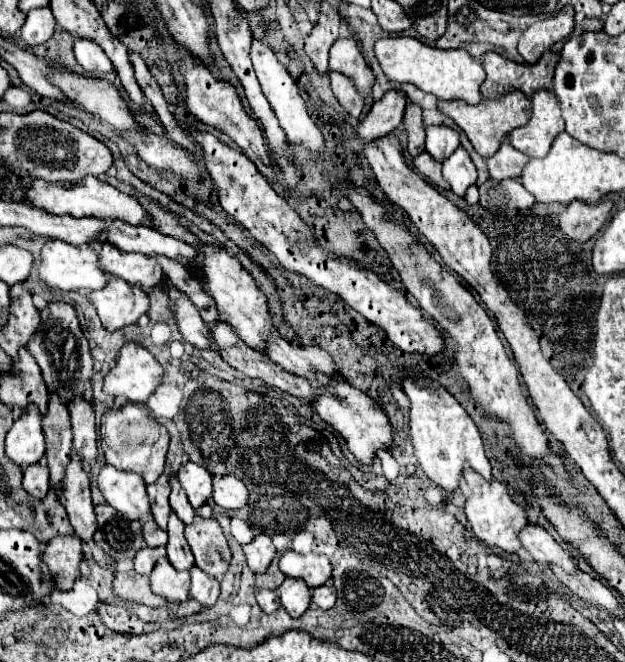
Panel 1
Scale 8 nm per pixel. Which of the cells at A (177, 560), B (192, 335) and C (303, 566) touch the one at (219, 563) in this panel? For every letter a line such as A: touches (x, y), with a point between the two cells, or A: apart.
A: touches (188, 545)
B: apart
C: apart

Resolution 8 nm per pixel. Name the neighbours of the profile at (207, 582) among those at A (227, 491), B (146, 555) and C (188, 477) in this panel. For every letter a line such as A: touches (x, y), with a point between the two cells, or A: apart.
A: apart
B: apart
C: apart

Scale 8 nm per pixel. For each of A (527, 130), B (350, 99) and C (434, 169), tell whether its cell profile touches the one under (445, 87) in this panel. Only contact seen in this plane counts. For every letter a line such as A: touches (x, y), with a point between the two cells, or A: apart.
A: apart
B: apart
C: apart

